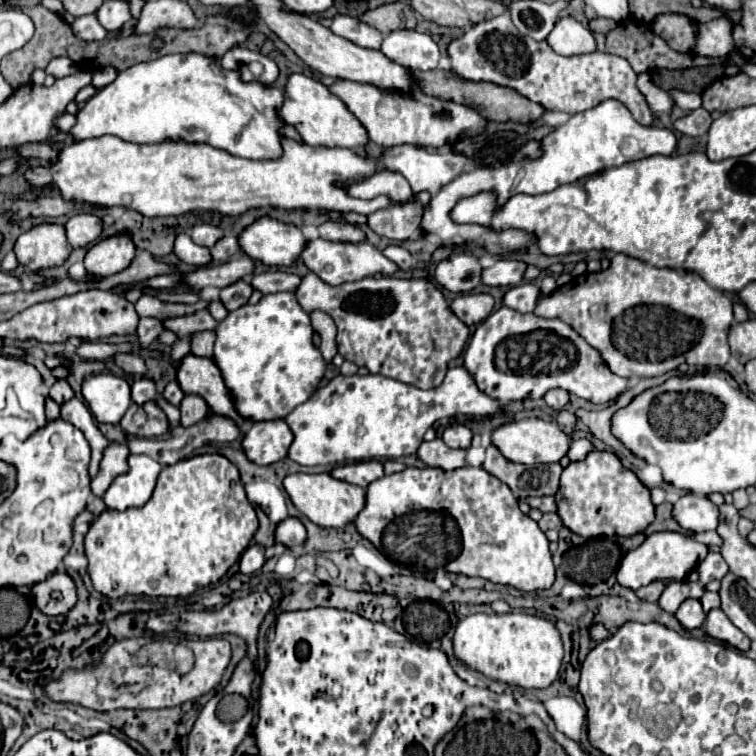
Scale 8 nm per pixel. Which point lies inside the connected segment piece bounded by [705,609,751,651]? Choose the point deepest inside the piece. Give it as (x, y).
(717, 624)

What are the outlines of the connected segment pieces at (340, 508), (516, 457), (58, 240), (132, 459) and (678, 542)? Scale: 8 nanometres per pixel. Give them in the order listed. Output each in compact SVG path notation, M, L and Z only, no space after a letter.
M293 473L285 477L283 487L295 509L319 527L345 527L365 507L365 491L361 487L333 479L329 473Z
M537 417L507 421L507 423L499 425L491 435L491 443L503 453L505 459L509 459L513 463L523 463L523 465L555 463L561 457L565 457L565 453L569 449L569 437L553 421L543 421Z
M57 223L37 225L19 235L15 243L17 261L31 271L57 267L69 257L69 253L71 247L65 237L65 227Z
M129 455L129 471L117 475L109 489L103 493L107 509L125 511L131 507L143 507L155 487L161 465L147 455Z
M675 531L653 533L637 549L629 551L623 557L621 567L617 571L617 581L619 581L619 585L629 587L633 591L643 587L643 585L649 585L651 581L657 581L657 579L661 579L661 581L671 581L671 579L683 581L685 575L689 571L693 571L701 559L705 559L705 555L707 555L707 547L689 535L675 533Z

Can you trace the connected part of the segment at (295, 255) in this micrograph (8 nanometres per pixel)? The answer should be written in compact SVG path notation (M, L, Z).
M267 215L257 219L257 223L251 223L249 227L245 227L245 231L239 233L237 241L245 255L269 267L271 265L275 267L293 265L299 259L307 243L299 227L281 223Z

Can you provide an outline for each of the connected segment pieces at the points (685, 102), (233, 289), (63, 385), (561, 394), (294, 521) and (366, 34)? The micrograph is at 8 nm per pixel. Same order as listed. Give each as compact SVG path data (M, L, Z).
M671 89L667 93L673 97L675 105L681 107L683 111L693 111L693 109L701 107L701 95L699 93L685 93L685 91L677 91L677 89Z
M241 279L241 281L237 281L237 283L221 289L221 303L223 303L229 311L235 311L235 309L247 305L251 293L253 293L251 283L247 283L245 279Z
M59 379L53 387L51 387L51 391L49 391L49 397L55 401L55 403L67 403L71 397L73 397L73 389L69 387L69 383L67 383L67 379Z
M551 389L551 391L545 393L543 399L545 399L545 403L547 403L551 409L561 411L561 409L565 409L567 403L569 403L569 393L563 391L563 389Z
M287 517L285 521L281 521L277 525L275 531L275 541L281 543L287 549L293 549L297 545L301 545L307 539L307 531L303 527L303 523L297 517Z
M335 15L331 31L367 49L379 49L383 41L383 35L375 27L363 23L359 17L349 17L349 15Z

